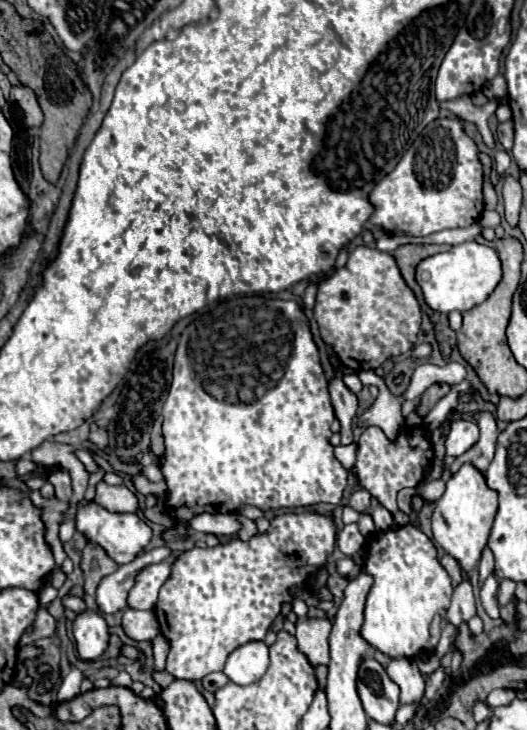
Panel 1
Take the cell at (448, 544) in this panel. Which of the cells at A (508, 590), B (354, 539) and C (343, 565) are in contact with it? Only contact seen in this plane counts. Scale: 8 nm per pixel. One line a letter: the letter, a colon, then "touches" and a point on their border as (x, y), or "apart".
A: apart
B: apart
C: apart

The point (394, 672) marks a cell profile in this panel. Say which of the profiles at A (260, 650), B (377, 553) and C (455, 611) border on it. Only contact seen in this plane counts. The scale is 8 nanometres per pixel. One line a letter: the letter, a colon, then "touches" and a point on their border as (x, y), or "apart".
A: apart
B: touches (400, 658)
C: apart

